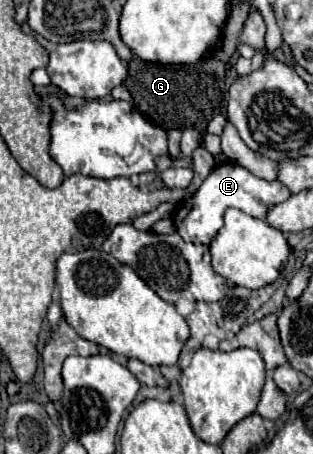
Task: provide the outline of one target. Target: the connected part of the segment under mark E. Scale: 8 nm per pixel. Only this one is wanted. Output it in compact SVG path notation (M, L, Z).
M224 163L218 165L198 187L198 191L192 195L190 199L190 209L184 213L184 205L180 205L174 213L174 225L176 231L180 233L180 237L184 241L192 241L194 245L202 243L202 245L210 245L212 237L220 231L222 227L222 219L224 219L224 211L228 207L236 207L252 217L264 219L268 209L286 201L290 197L288 187L284 187L280 181L266 181L260 179L256 175L252 175L248 169L236 165L236 163Z

